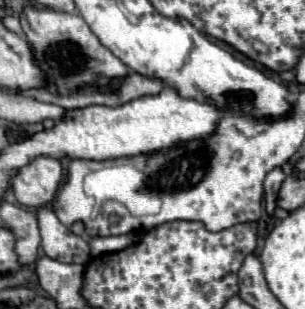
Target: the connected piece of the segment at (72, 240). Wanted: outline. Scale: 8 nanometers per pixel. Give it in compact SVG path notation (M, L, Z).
M50 208L38 210L38 224L42 236L42 248L48 258L66 264L86 264L90 260L88 242L82 236L74 236Z

